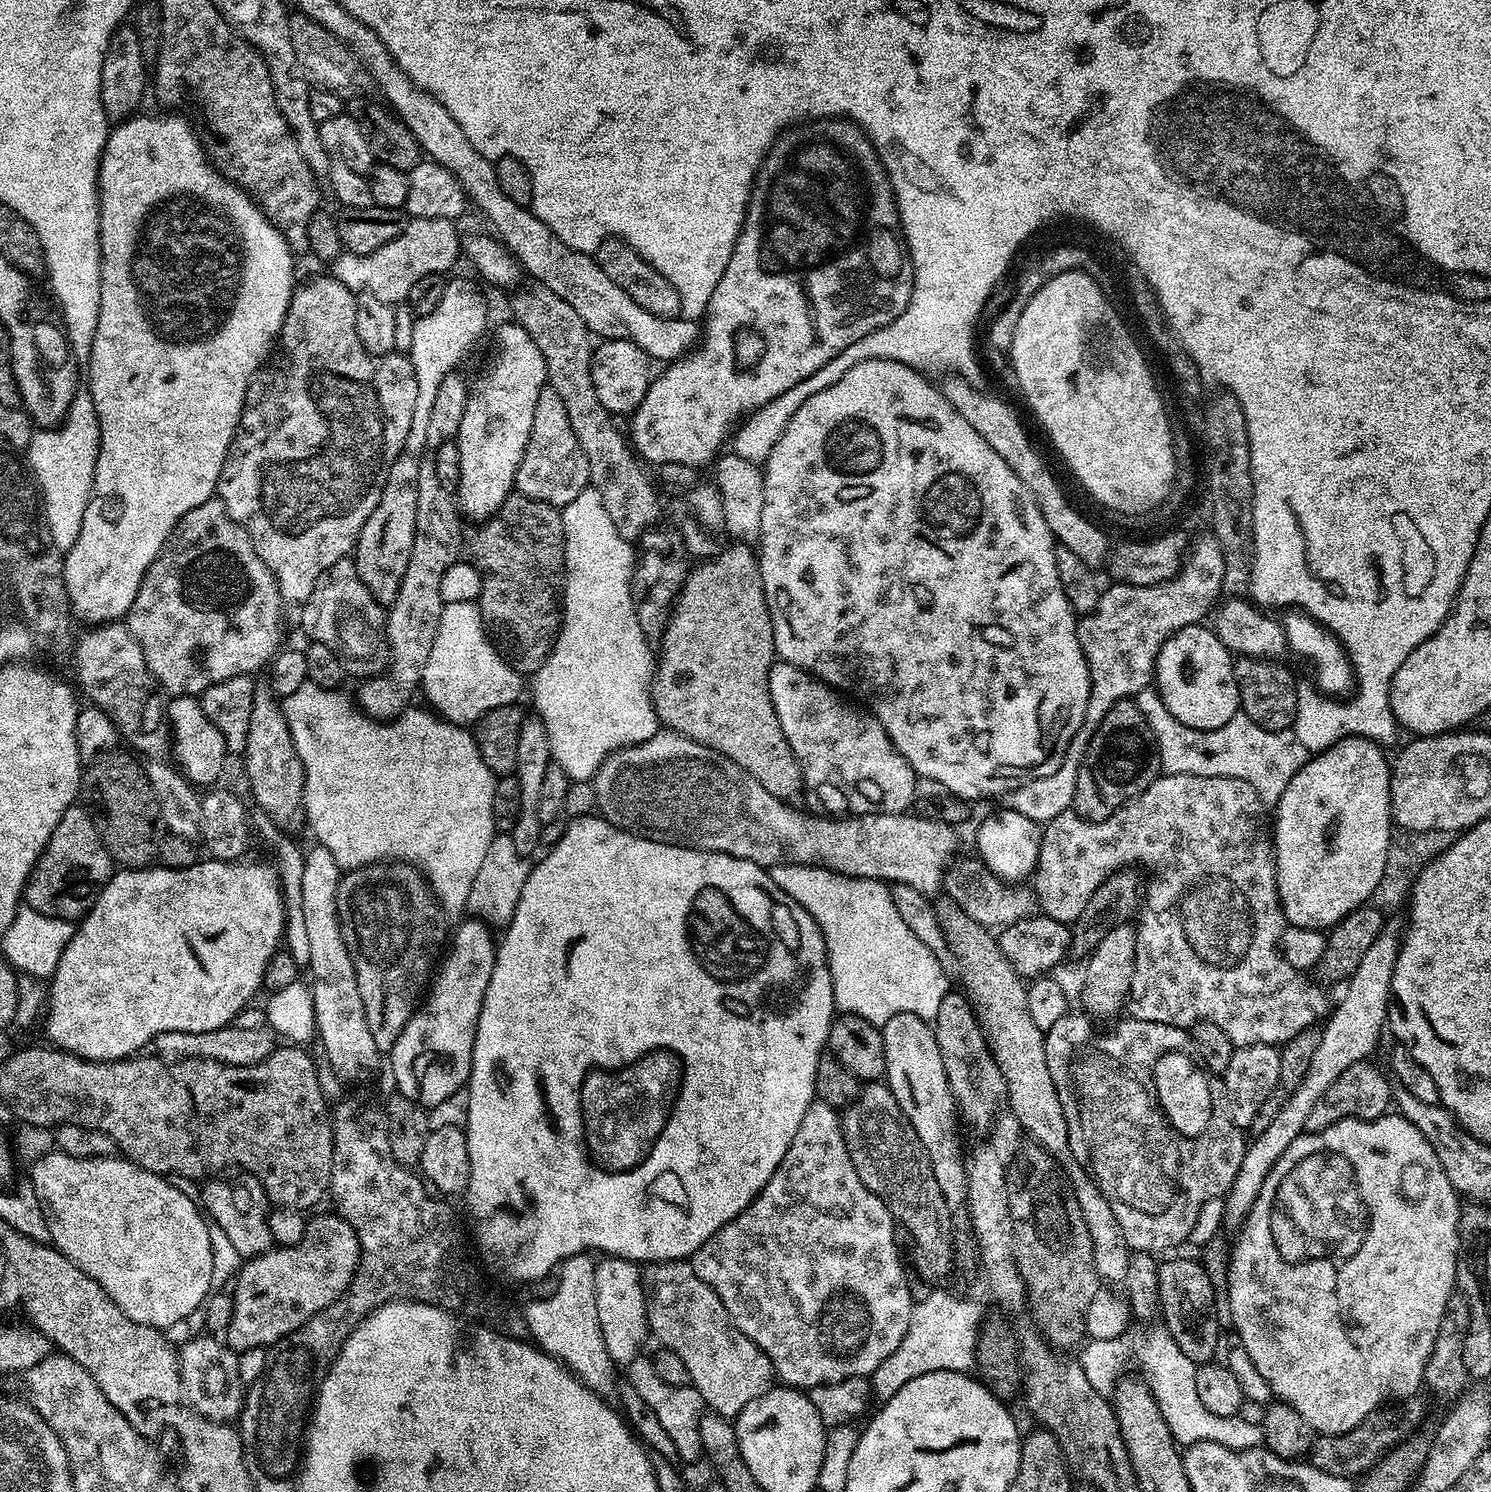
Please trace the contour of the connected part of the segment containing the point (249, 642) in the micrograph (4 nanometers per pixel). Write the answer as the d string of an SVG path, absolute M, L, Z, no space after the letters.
M213 498L202 502L202 506L194 506L194 510L187 512L176 523L170 538L166 538L162 550L158 550L154 562L150 562L150 566L142 578L142 586L138 586L138 594L128 611L126 623L130 634L136 639L138 646L142 650L145 669L149 673L152 671L154 679L160 680L161 686L168 691L167 695L169 697L199 697L200 693L210 686L214 686L218 682L226 682L226 678L256 674L256 671L263 664L265 667L272 657L281 651L280 635L284 632L284 624L280 621L280 612L282 613L282 601L280 599L280 591L276 585L276 579L270 574L266 562L262 562L262 558L258 558L258 554L252 545L250 534L246 534L243 526L238 522L234 522L234 518L230 518L230 514L226 510L226 502L222 502L219 498Z

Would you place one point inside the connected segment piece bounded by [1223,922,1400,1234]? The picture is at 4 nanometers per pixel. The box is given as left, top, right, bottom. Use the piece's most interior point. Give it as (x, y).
(1349, 1035)

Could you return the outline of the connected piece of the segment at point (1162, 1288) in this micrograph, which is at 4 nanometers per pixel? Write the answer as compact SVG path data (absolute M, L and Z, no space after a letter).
M1196 1260L1163 1261L1157 1270L1157 1298L1159 1300L1159 1315L1164 1315L1163 1327L1178 1342L1178 1350L1186 1354L1198 1366L1215 1361L1216 1347L1220 1344L1220 1324L1216 1321L1216 1288L1212 1285L1212 1276Z

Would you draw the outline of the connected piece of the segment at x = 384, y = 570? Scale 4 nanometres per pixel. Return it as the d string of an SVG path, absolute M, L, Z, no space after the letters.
M402 454L396 459L394 466L390 466L390 474L386 474L382 498L378 498L378 506L370 510L370 518L366 518L356 539L354 559L358 578L362 578L376 601L385 606L390 606L398 594L398 586L402 582L402 574L406 574L410 550L414 546L419 469L420 460L415 455Z

